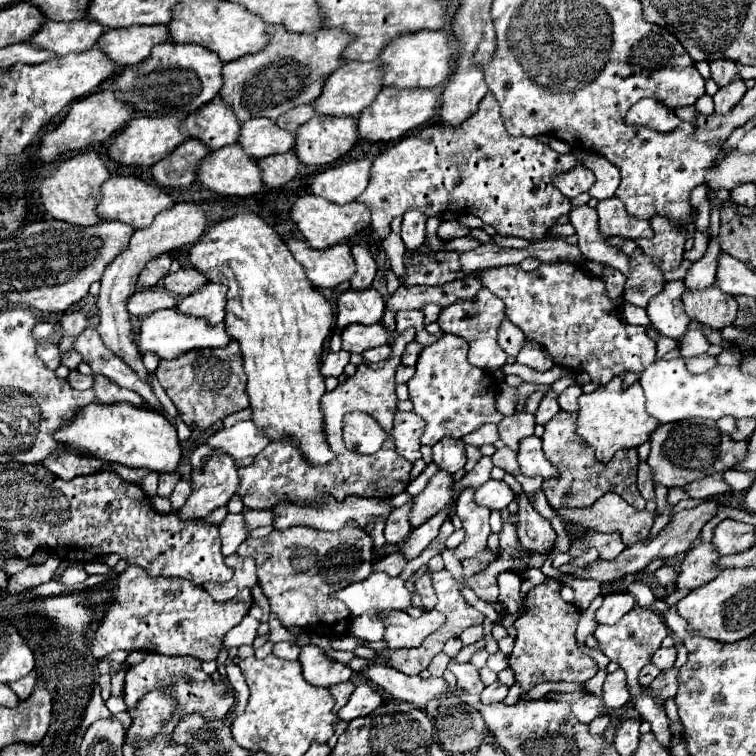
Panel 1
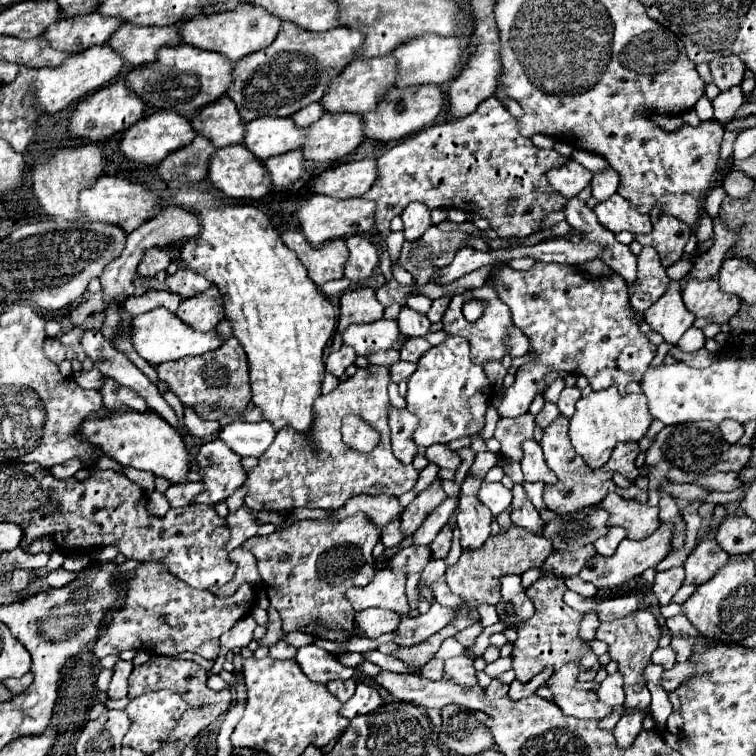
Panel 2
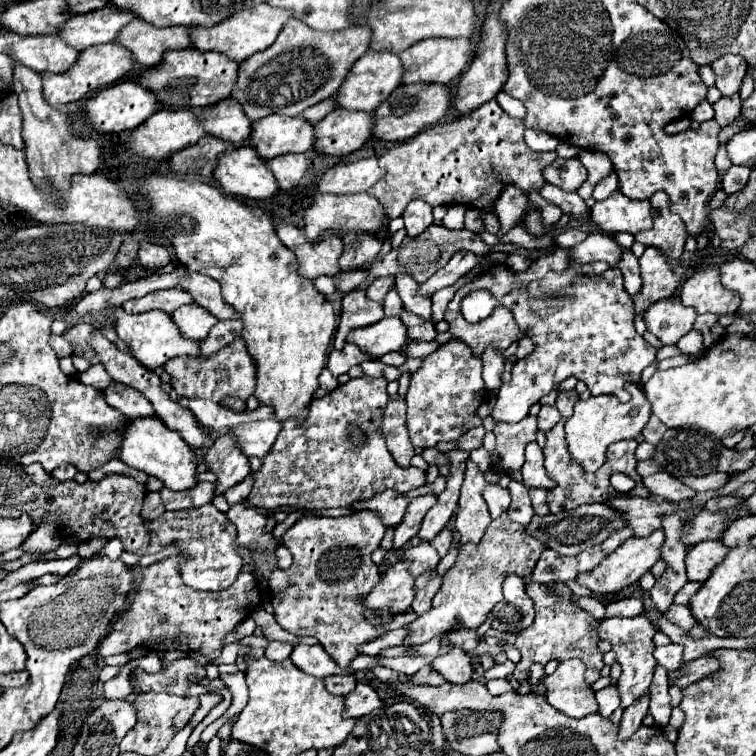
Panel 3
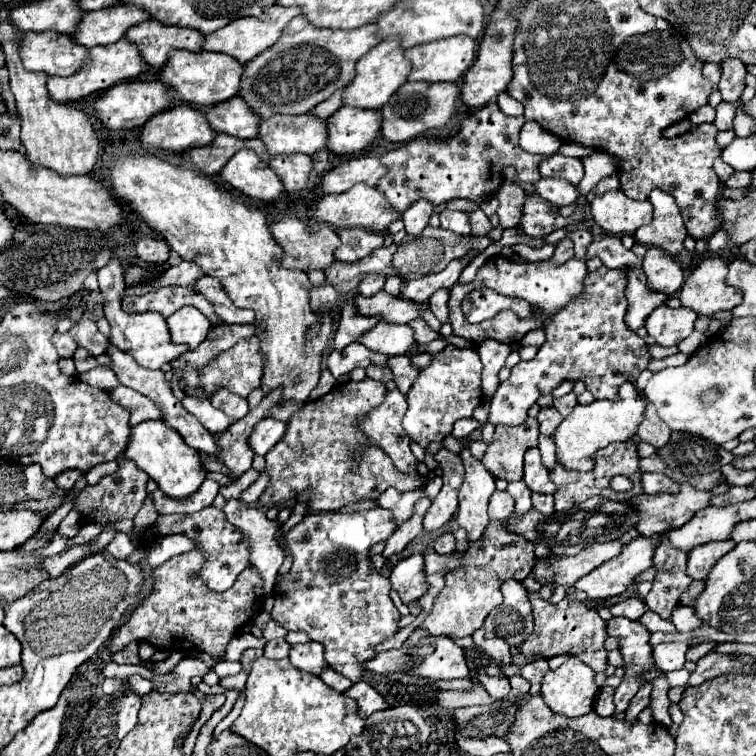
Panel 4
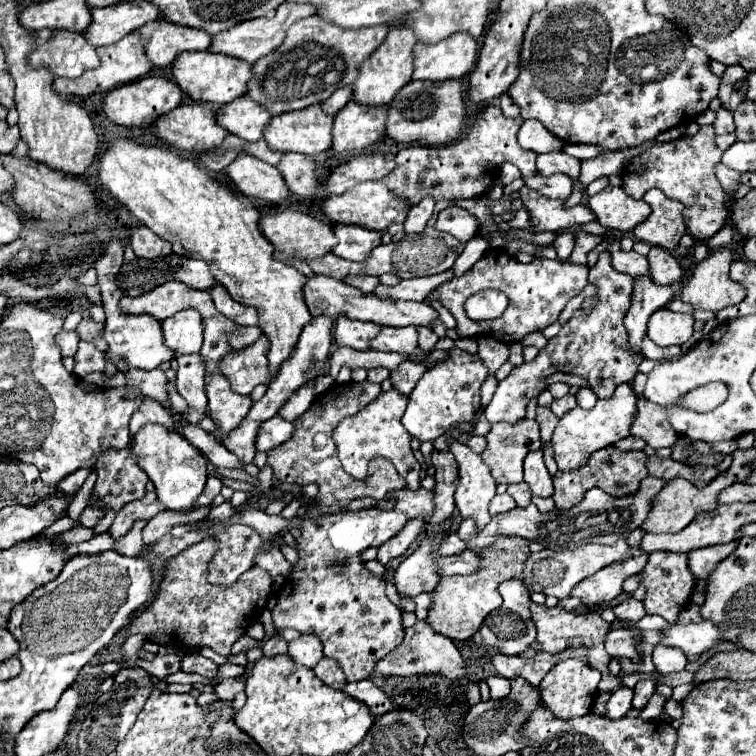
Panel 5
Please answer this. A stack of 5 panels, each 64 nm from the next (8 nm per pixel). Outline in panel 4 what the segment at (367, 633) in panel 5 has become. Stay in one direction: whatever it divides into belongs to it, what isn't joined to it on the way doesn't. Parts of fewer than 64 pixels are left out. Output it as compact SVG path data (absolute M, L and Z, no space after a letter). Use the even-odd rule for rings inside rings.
M372 508L372 510L358 510L350 514L342 512L320 512L320 514L306 514L300 524L296 524L290 532L286 532L286 542L294 554L294 564L288 574L278 576L276 584L276 602L270 612L272 620L286 630L302 630L316 640L326 650L328 664L344 674L352 682L360 682L364 674L364 664L376 656L376 646L384 640L398 634L400 626L400 612L392 604L388 590L390 580L384 576L372 576L372 564L368 558L368 550L388 540L396 532L398 524L392 518L390 510Z

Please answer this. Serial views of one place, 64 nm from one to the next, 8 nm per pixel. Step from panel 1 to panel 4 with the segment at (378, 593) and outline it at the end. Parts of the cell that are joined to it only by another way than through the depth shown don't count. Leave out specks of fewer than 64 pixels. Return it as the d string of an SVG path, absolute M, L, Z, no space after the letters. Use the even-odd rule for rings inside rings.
M414 552L410 558L400 560L390 574L390 584L404 604L418 600L430 588L424 572L424 556Z

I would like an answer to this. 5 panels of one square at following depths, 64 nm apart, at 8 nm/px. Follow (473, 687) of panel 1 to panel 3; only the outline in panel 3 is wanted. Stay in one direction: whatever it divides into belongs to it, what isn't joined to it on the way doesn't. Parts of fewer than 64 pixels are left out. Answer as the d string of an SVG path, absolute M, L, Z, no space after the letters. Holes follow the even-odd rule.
M454 644L448 646L446 654L440 654L438 658L434 658L430 666L436 672L440 672L448 682L454 682L454 684L464 684L472 678L470 656L460 646L454 646Z

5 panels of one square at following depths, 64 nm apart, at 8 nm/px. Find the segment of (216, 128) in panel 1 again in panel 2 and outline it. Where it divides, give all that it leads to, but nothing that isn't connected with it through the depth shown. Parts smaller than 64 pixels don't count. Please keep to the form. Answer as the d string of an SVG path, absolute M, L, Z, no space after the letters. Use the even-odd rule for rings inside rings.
M228 96L200 108L192 118L192 126L198 134L208 136L212 144L216 144L216 148L244 142L246 122Z

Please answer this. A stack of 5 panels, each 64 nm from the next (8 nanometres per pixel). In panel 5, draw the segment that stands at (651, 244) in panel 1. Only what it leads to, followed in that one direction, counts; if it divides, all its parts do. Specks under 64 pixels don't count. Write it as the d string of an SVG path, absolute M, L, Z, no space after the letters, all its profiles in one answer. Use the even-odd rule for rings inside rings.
M648 190L642 198L650 204L652 214L634 228L634 236L646 244L660 246L660 248L674 248L678 246L680 238L686 234L684 222L684 206L680 202L670 200L662 194L662 190Z

